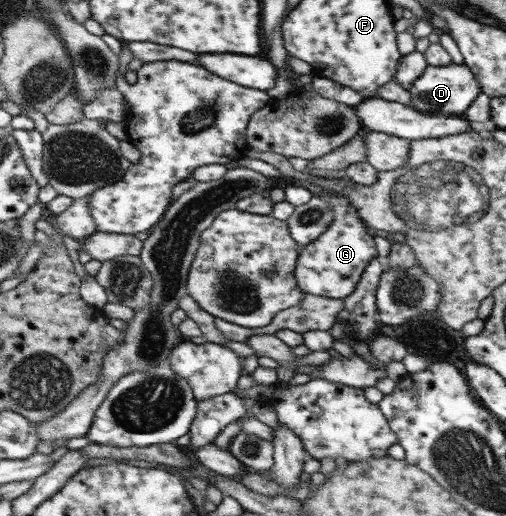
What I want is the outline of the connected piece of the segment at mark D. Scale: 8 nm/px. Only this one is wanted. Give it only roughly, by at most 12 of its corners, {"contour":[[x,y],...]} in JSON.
{"contour":[[463,64],[423,69],[408,90],[411,108],[462,115],[480,93]]}

